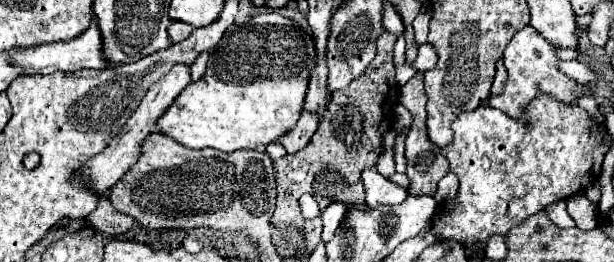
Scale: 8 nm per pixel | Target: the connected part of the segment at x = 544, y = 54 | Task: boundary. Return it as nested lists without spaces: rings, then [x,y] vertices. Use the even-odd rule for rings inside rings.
[[[531,26],[523,28],[521,32],[517,32],[517,34],[513,36],[511,44],[505,48],[503,60],[505,60],[505,68],[507,68],[507,80],[505,80],[503,92],[501,92],[499,96],[493,96],[493,98],[487,102],[487,106],[503,110],[503,112],[509,114],[511,118],[523,116],[527,104],[529,104],[539,92],[551,94],[553,98],[563,100],[563,102],[569,102],[569,104],[575,104],[575,92],[591,94],[589,86],[577,84],[575,80],[563,76],[563,74],[557,70],[559,58],[555,56],[555,46],[547,44],[547,40],[543,40],[543,36],[539,36],[539,32],[535,32],[535,28],[531,28]]]

